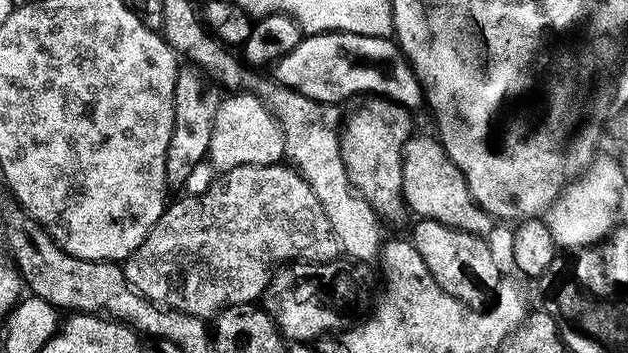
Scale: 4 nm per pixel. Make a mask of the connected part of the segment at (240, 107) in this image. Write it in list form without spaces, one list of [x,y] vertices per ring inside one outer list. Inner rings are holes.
[[[244,92],[223,96],[220,107],[216,107],[216,119],[212,119],[209,164],[225,171],[245,165],[277,165],[285,156],[282,126],[261,97]]]

